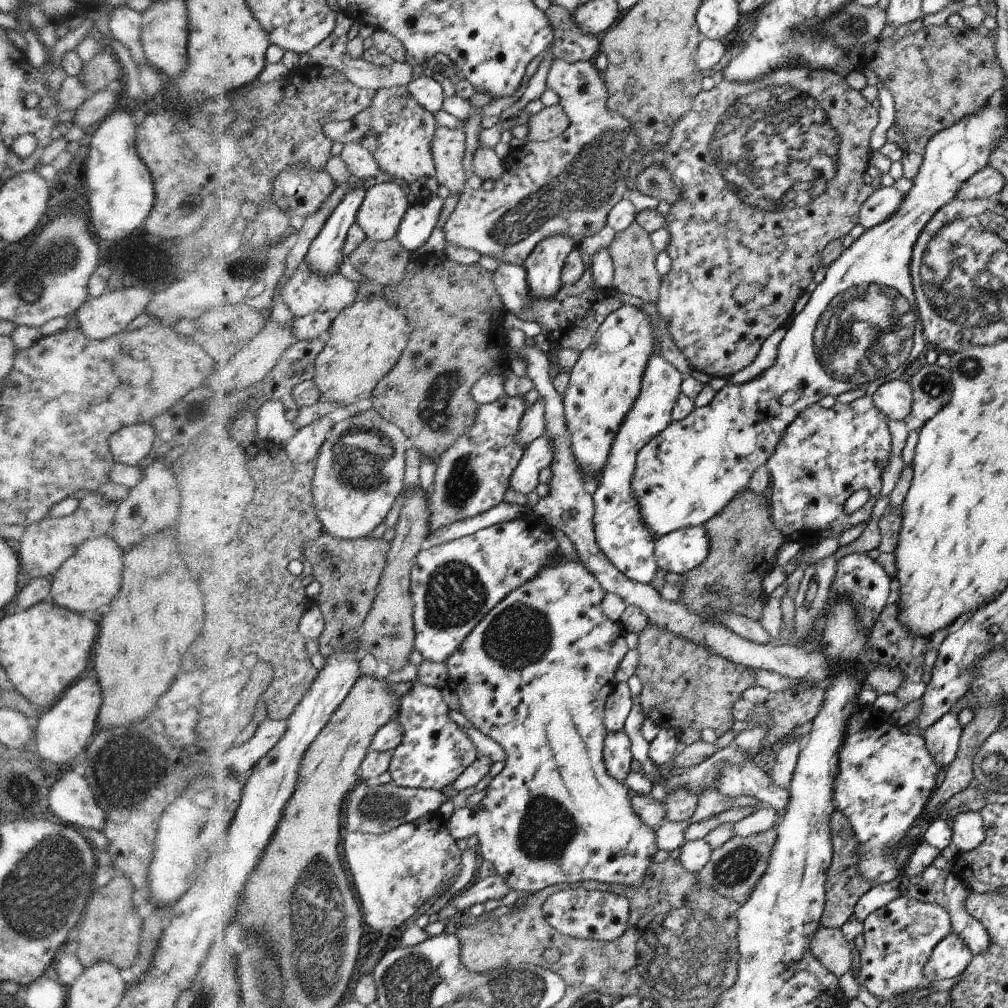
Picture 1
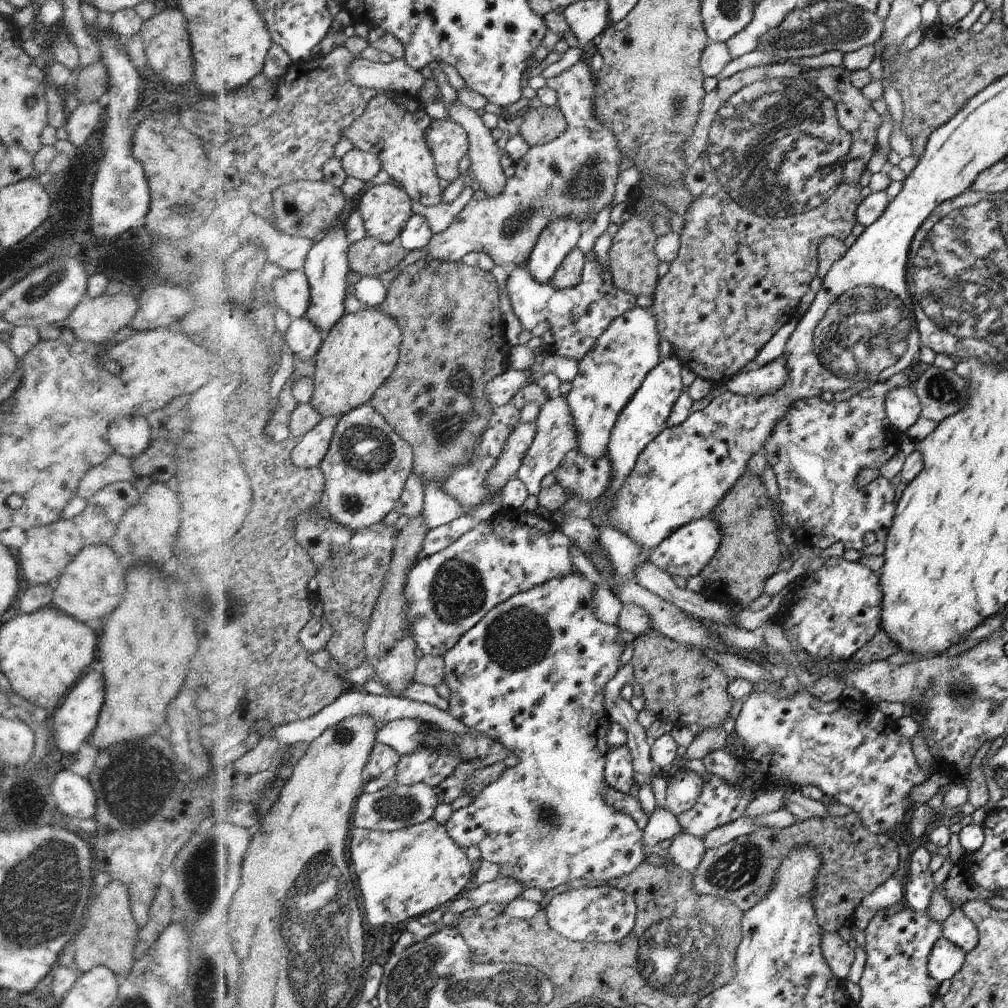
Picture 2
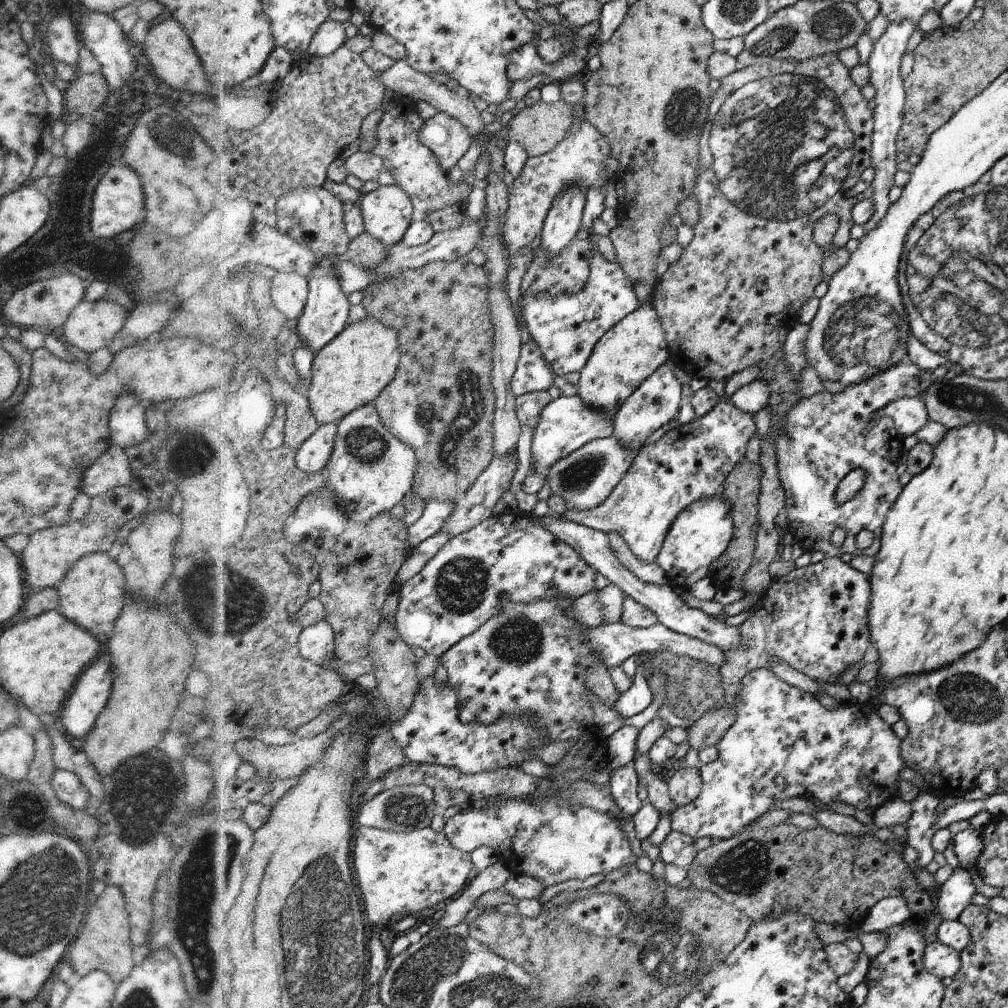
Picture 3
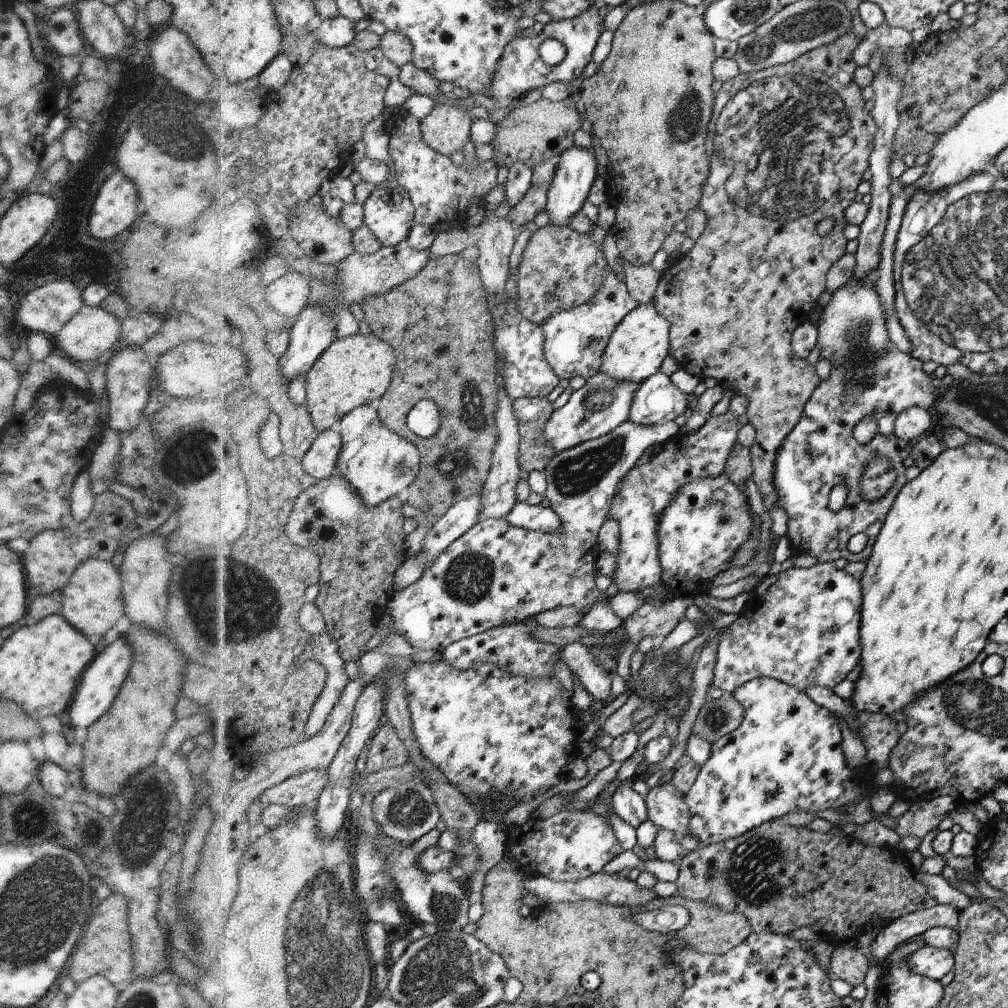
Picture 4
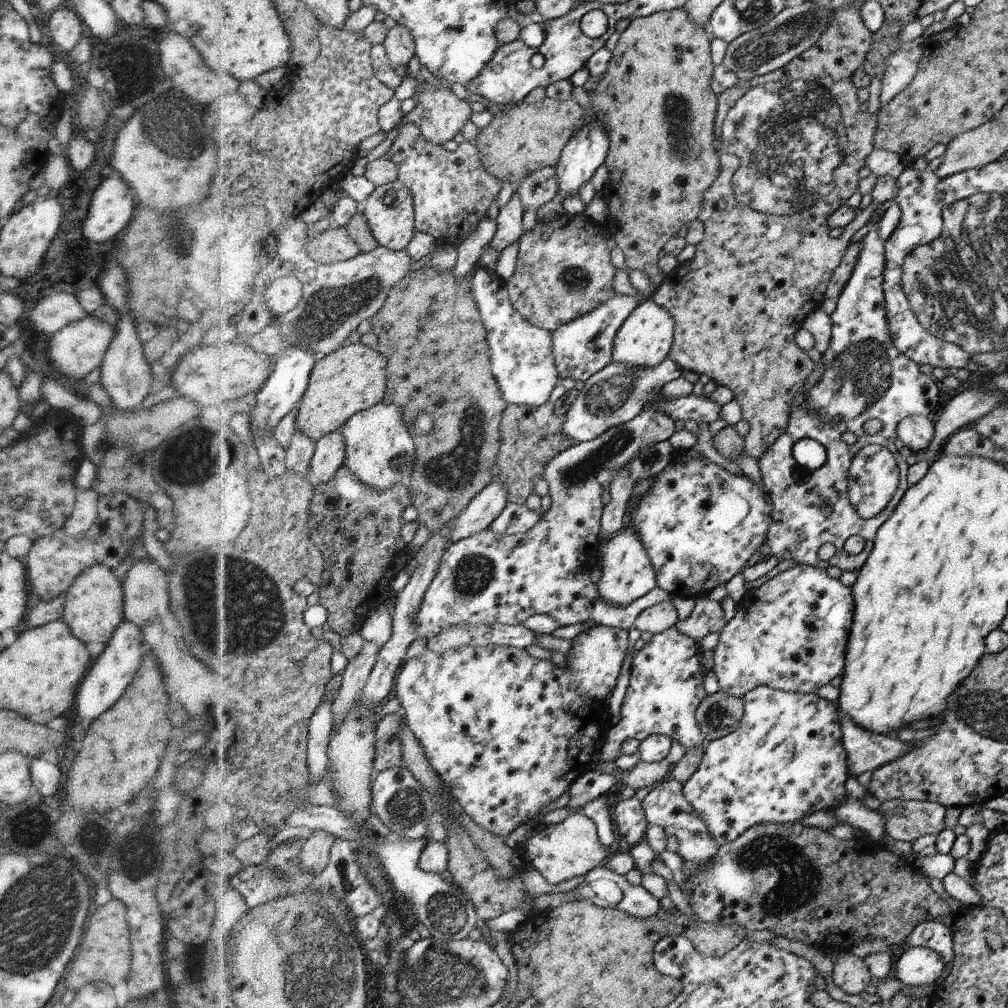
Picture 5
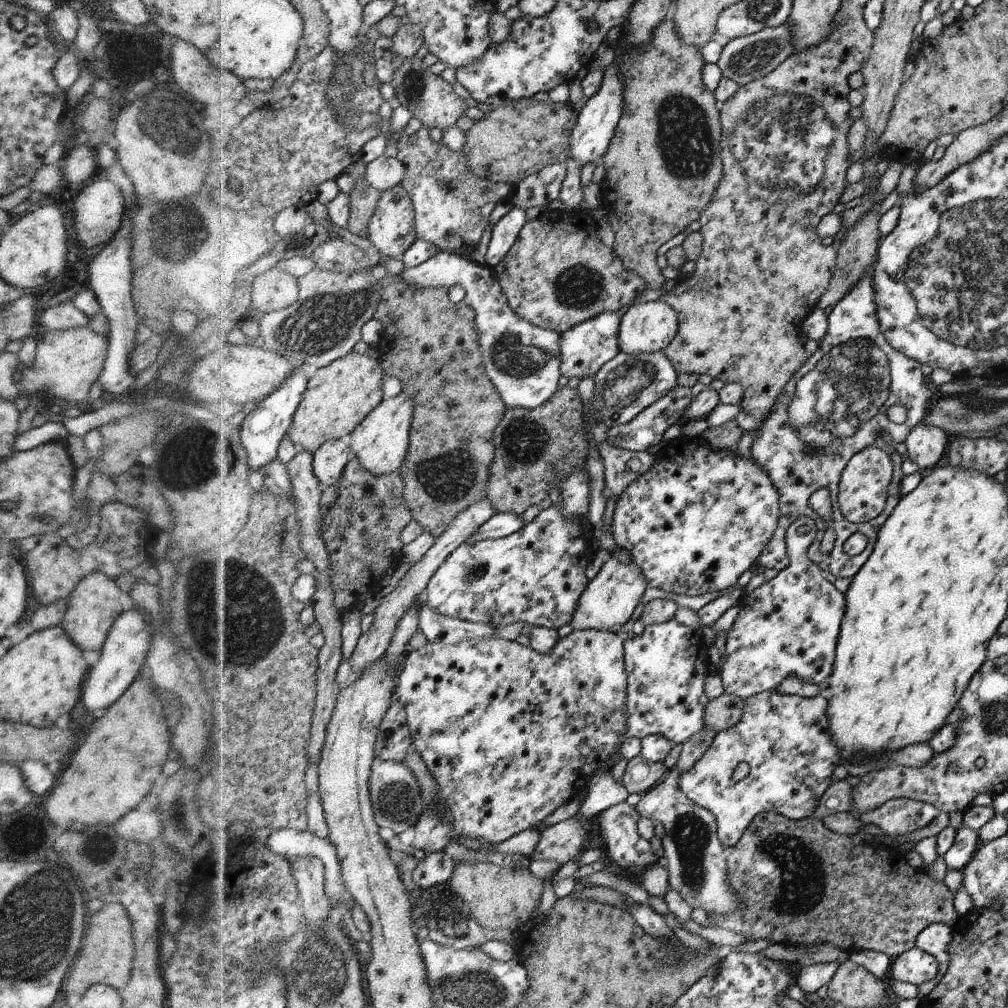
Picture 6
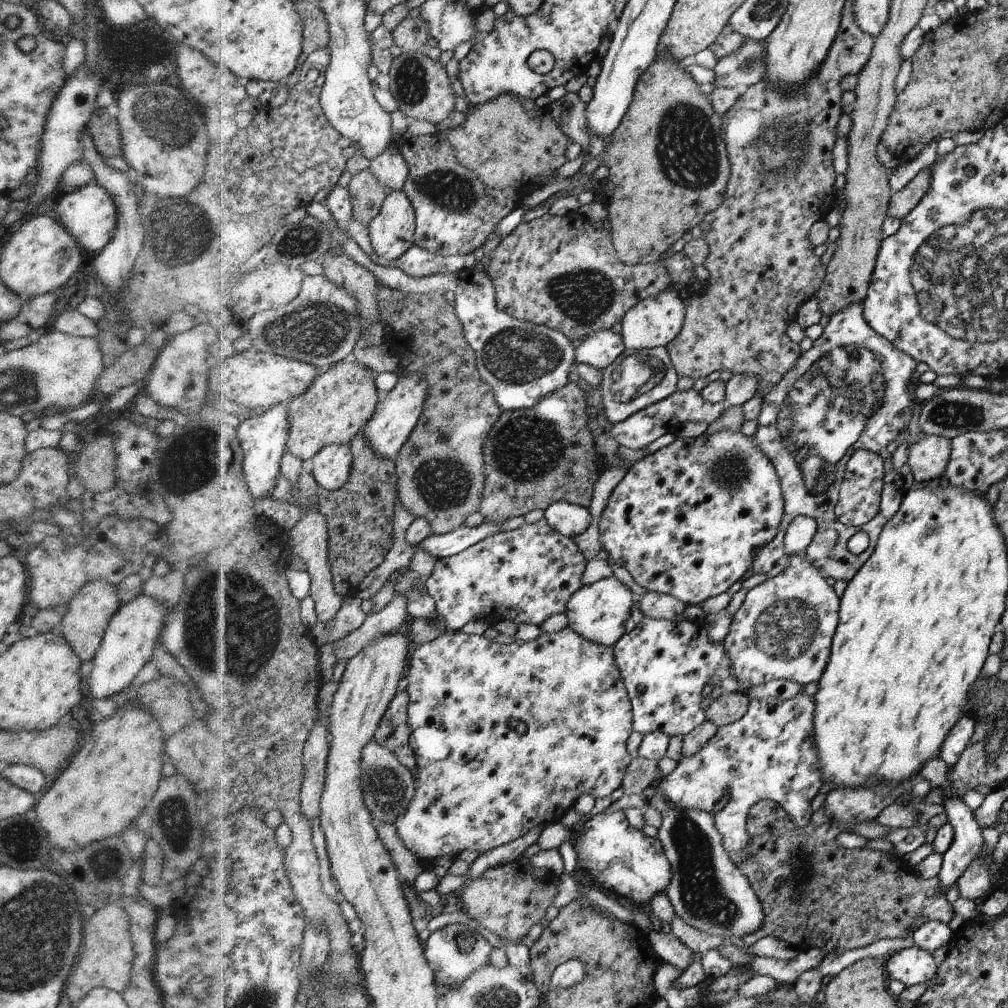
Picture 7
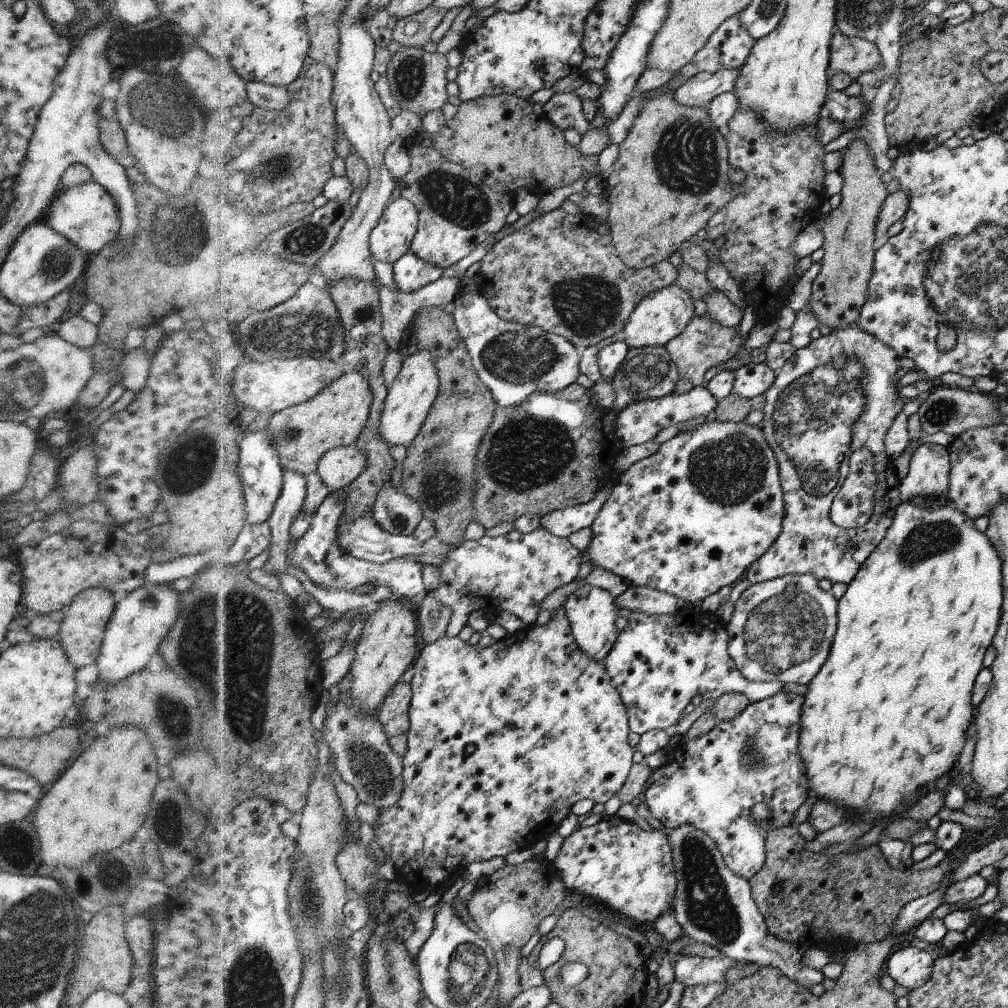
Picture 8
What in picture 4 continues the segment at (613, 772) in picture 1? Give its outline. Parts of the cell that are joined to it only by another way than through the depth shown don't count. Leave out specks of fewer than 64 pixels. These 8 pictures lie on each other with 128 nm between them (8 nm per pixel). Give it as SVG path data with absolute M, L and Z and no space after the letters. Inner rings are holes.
M632 781L620 783L613 794L611 803L613 812L637 830L648 819L647 801L643 795L632 789L631 783Z

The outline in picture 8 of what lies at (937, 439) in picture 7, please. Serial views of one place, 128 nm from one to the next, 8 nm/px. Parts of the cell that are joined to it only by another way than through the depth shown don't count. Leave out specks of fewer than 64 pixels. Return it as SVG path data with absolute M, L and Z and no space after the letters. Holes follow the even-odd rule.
M935 443L922 444L912 456L908 474L901 479L901 502L921 501L928 496L940 496L949 492L950 474L948 447Z

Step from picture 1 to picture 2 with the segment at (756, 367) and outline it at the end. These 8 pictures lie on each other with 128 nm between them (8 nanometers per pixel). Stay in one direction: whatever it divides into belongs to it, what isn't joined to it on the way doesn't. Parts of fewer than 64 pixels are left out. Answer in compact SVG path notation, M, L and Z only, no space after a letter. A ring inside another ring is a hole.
M782 355L765 367L747 367L736 373L726 385L734 394L760 398L778 392L788 379L787 358Z

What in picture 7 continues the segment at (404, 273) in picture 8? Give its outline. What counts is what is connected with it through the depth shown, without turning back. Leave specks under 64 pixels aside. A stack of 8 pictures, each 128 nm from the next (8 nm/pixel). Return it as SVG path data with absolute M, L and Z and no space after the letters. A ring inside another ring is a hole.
M414 245L394 264L404 269L412 278L422 279L437 274L449 275L464 270L469 264L469 258L465 255L448 258Z

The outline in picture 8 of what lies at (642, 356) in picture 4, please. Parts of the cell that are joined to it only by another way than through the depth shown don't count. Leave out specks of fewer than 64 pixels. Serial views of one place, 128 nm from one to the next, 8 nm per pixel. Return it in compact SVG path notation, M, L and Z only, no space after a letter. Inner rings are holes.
M676 283L665 286L663 289L644 297L640 305L629 318L624 331L624 341L630 348L643 348L648 346L665 346L674 340L687 328L694 314L693 297L688 291Z

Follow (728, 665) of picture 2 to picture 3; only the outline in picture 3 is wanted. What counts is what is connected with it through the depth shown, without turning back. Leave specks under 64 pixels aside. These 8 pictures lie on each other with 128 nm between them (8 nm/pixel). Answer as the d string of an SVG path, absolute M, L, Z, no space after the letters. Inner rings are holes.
M619 621L610 625L588 627L588 630L582 632L582 638L588 640L588 646L604 660L604 664L608 669L620 666L622 662L624 663L633 655L645 654L646 652L661 653L662 651L669 651L676 655L687 655L718 669L726 662L724 651L718 646L673 632L661 623L654 624L646 629L640 629L627 626Z

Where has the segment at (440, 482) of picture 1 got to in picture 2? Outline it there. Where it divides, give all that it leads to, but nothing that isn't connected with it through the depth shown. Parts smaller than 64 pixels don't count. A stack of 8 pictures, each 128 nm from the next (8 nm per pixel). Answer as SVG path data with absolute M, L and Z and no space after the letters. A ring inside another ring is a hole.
M508 402L505 405L493 408L489 417L489 423L486 430L481 434L480 440L475 448L473 460L463 467L459 467L445 483L444 490L455 496L468 511L480 506L482 502L490 500L498 493L490 493L486 484L487 474L494 468L495 462L502 456L503 446L508 437L514 432L514 428L519 425L520 408L515 403Z

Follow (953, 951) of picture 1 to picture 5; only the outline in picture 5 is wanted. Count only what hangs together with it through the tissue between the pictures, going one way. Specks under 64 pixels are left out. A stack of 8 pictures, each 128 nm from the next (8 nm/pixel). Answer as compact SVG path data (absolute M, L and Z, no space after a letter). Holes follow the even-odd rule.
M910 947L896 960L895 977L907 986L932 986L944 972L944 962L936 951Z

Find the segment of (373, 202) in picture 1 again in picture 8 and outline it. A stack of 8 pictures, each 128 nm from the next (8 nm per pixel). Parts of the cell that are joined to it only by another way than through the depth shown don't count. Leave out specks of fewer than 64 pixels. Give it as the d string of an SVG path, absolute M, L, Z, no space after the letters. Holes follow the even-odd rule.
M402 196L395 200L384 213L383 220L371 236L371 249L377 260L396 264L413 250L413 242L419 233L420 211L415 202Z

